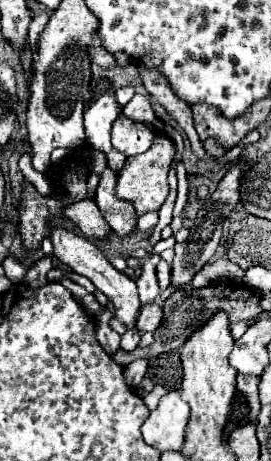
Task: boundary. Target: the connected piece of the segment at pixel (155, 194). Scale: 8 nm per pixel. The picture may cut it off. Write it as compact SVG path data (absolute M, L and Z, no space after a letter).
M156 132L152 146L144 154L138 154L138 156L126 160L126 166L118 174L116 194L118 194L118 198L130 200L134 204L138 216L142 216L144 212L150 212L150 210L160 210L162 202L166 200L166 196L168 196L168 172L170 172L172 158L174 158L174 144L166 136Z

